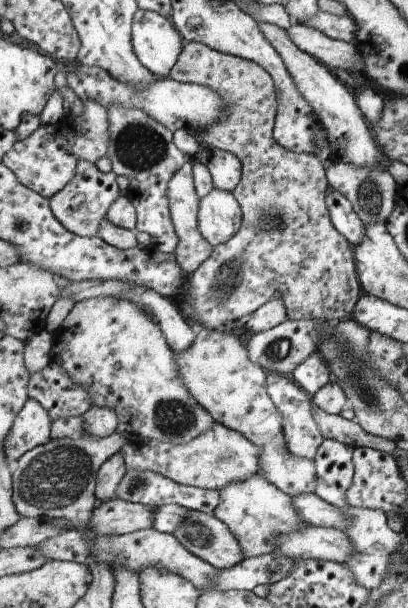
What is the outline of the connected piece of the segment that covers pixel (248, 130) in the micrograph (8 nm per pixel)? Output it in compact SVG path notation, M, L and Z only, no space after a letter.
M199 42L187 44L169 77L187 84L199 84L215 90L225 102L221 118L201 132L196 132L199 142L231 152L242 160L242 181L232 194L242 207L242 228L235 236L214 248L210 258L188 276L185 291L179 300L184 318L193 320L197 328L221 328L227 320L237 322L266 305L275 294L286 307L289 320L341 320L354 312L361 296L357 280L358 270L353 262L353 250L345 236L331 222L330 208L326 204L326 167L312 154L295 153L275 142L274 122L278 113L278 94L274 79L258 63L221 51Z

